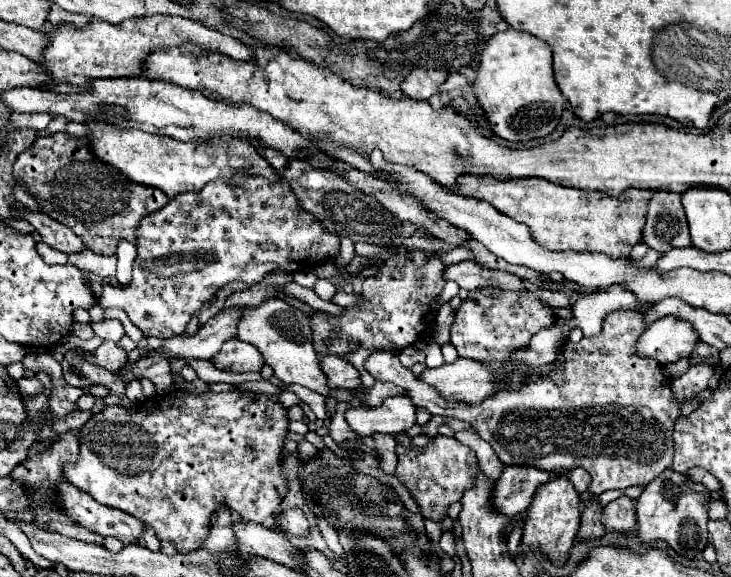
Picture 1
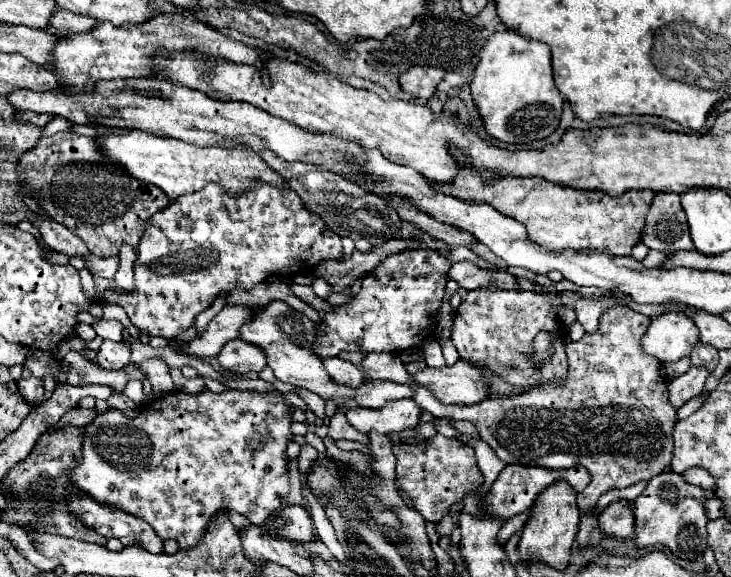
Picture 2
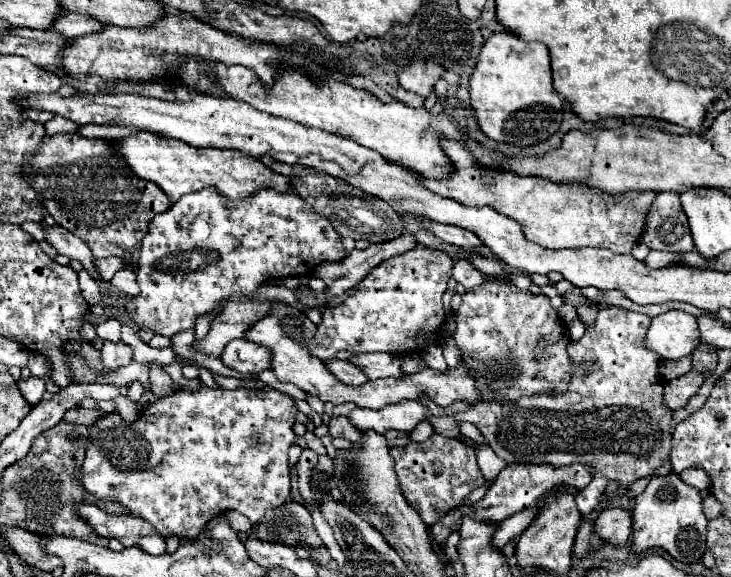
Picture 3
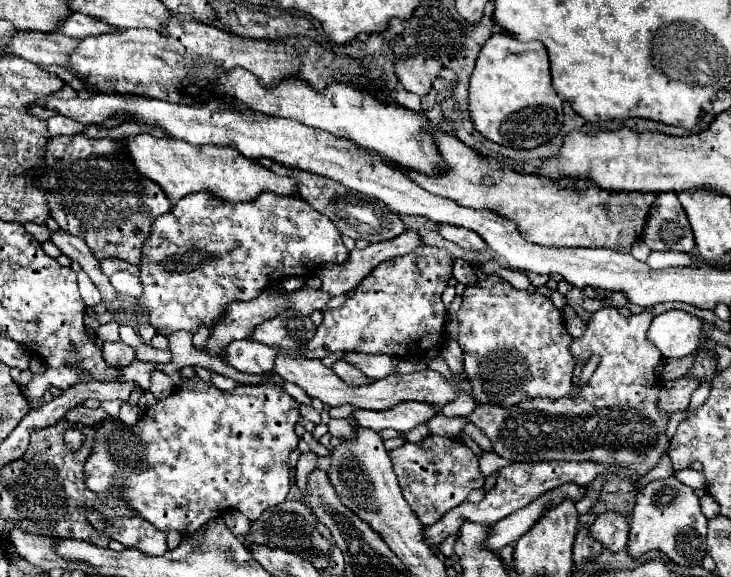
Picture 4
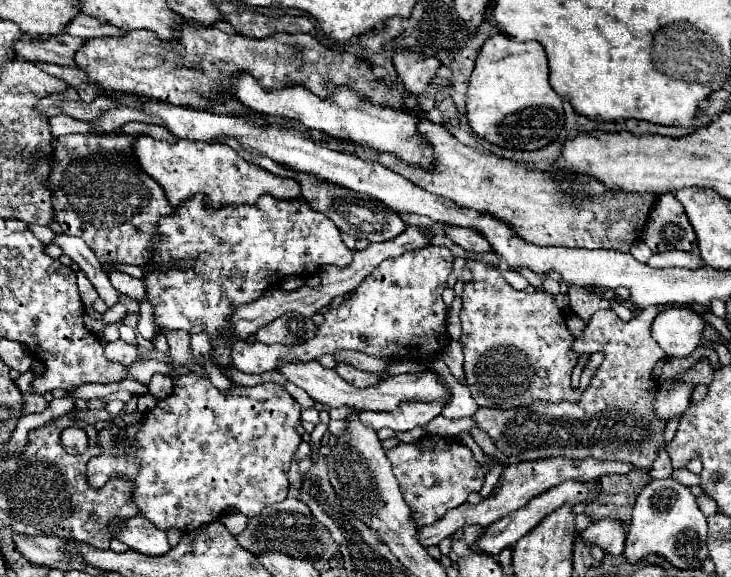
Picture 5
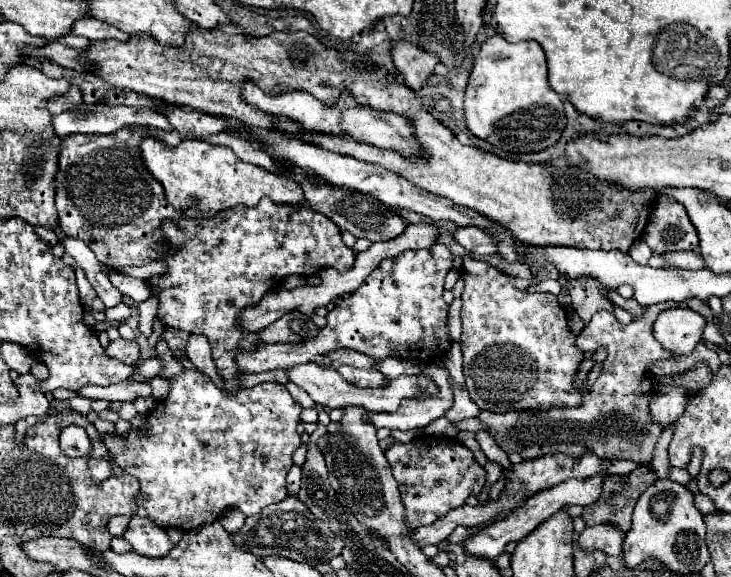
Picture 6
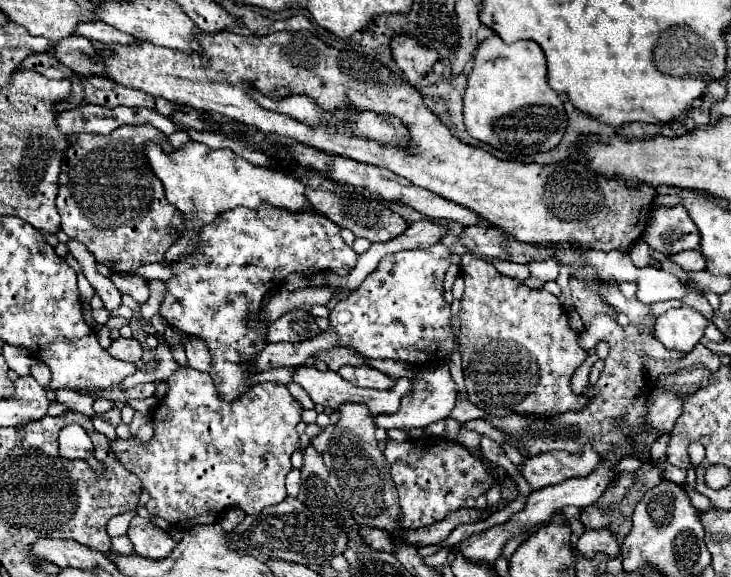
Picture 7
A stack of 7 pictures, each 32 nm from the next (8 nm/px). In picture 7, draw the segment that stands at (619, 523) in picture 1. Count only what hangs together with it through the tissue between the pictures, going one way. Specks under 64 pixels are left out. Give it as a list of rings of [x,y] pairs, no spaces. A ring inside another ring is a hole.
[[[604,528],[586,530],[586,532],[578,538],[576,548],[578,548],[588,560],[592,560],[598,552],[604,552],[604,554],[608,554],[608,556],[616,556],[616,554],[620,552],[614,534],[610,534],[610,532],[604,530]]]

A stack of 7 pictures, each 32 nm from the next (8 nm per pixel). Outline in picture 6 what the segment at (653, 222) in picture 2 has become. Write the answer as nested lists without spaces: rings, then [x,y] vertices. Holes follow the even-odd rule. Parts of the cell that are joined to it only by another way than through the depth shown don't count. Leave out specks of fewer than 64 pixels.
[[[666,196],[656,202],[642,238],[658,254],[698,248],[696,228],[692,228],[684,206]]]

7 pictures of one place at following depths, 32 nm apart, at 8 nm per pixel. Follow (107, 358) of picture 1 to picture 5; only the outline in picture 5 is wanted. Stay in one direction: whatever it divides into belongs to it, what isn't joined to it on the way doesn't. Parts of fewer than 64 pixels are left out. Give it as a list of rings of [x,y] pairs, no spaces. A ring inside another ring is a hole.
[[[116,340],[116,342],[106,344],[104,354],[108,356],[108,360],[116,360],[116,362],[120,362],[124,366],[130,366],[132,362],[138,360],[138,346],[128,344],[124,340]]]

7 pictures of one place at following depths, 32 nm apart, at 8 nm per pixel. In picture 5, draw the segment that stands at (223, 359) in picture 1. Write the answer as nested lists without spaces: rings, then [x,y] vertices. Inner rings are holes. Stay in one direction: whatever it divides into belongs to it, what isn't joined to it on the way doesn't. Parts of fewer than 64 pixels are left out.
[[[426,246],[384,260],[338,308],[324,314],[326,320],[312,340],[298,344],[296,348],[284,348],[282,344],[268,346],[260,342],[248,344],[238,340],[232,346],[232,362],[240,372],[262,374],[278,368],[280,360],[308,362],[336,350],[358,350],[370,356],[404,360],[428,360],[440,356],[450,340],[446,332],[446,304],[442,292],[446,288],[446,278],[452,272],[452,260],[454,256],[444,246]]]

